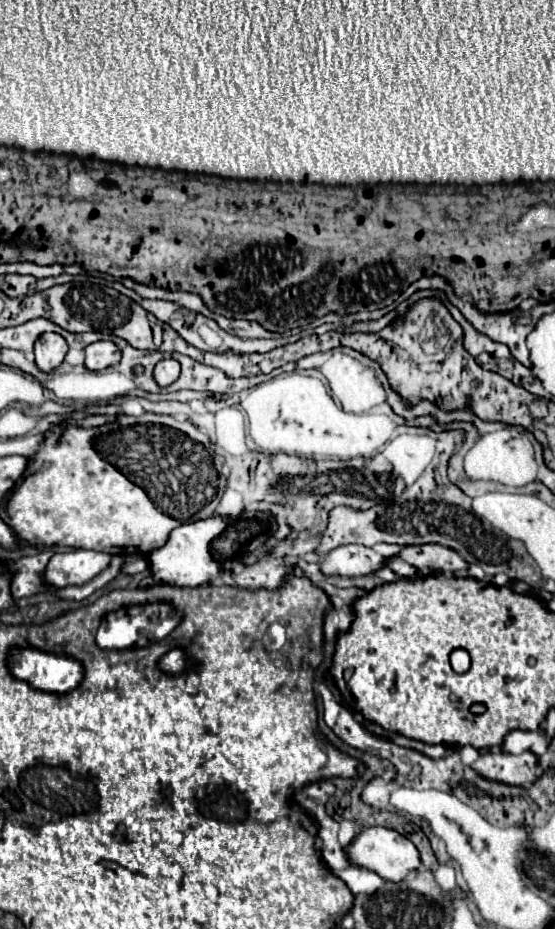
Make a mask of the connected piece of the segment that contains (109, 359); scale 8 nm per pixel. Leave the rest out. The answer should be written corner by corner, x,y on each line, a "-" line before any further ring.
97,341
85,347
85,367
91,371
107,369
119,363
121,351
113,341

